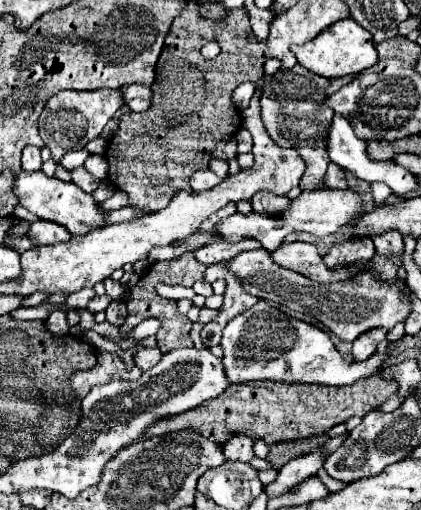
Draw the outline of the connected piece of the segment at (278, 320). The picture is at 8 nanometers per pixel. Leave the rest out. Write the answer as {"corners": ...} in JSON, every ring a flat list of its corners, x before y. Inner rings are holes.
{"corners":[[258,302,252,310,236,316,224,328,222,348,224,348,224,368,230,382,250,382,250,380,272,380,272,382,300,382,300,384,322,384,322,386,346,386,360,378,368,378,380,370,380,366,390,358,398,342,388,344,384,354,374,352,364,362,346,362,334,348,330,334,294,320,284,312]]}

